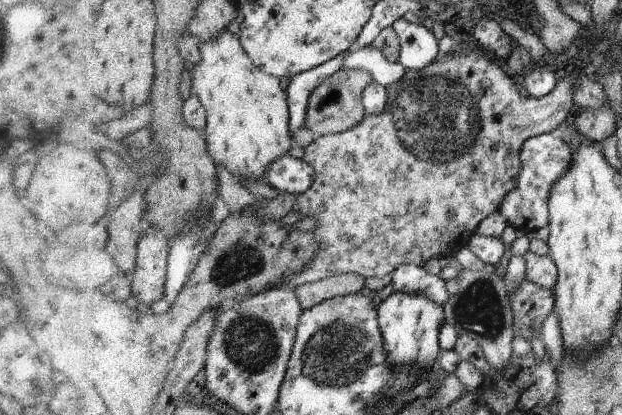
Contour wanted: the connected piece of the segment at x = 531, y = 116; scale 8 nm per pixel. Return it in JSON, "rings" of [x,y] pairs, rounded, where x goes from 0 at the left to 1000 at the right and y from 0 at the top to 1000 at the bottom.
{"rings":[[[738,99],[732,108],[732,123],[727,133],[719,133],[719,145],[707,152],[699,145],[682,169],[654,169],[650,188],[638,202],[622,214],[624,236],[617,253],[617,265],[609,277],[595,277],[587,282],[564,311],[543,323],[526,323],[511,330],[497,354],[490,357],[489,383],[494,386],[510,414],[510,431],[503,451],[477,475],[471,508],[487,518],[508,525],[508,576],[514,586],[514,602],[508,610],[506,624],[492,639],[489,651],[477,653],[449,692],[461,689],[477,696],[481,689],[497,680],[511,680],[529,665],[545,660],[577,660],[584,667],[616,667],[632,651],[638,651],[648,636],[667,636],[682,641],[695,619],[722,619],[725,605],[752,590],[754,571],[764,561],[767,542],[777,533],[778,523],[796,513],[804,504],[809,477],[820,465],[830,448],[834,410],[839,407],[839,386],[836,383],[838,359],[846,345],[846,335],[859,333],[870,323],[883,323],[904,308],[918,292],[923,272],[929,265],[924,251],[926,200],[932,188],[952,186],[950,164],[918,164],[913,178],[902,183],[895,205],[886,224],[868,236],[841,234],[825,205],[825,195],[780,137],[777,118],[762,111],[762,104],[751,99],[748,108]]]}

